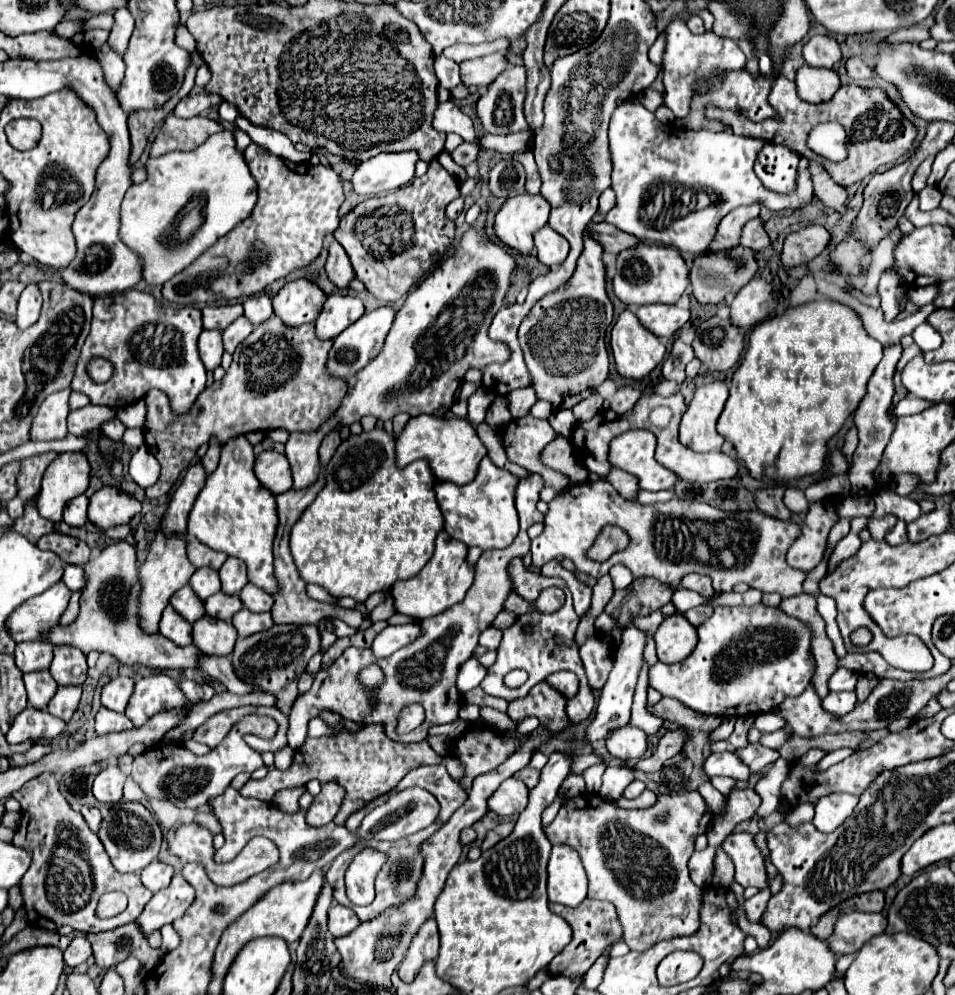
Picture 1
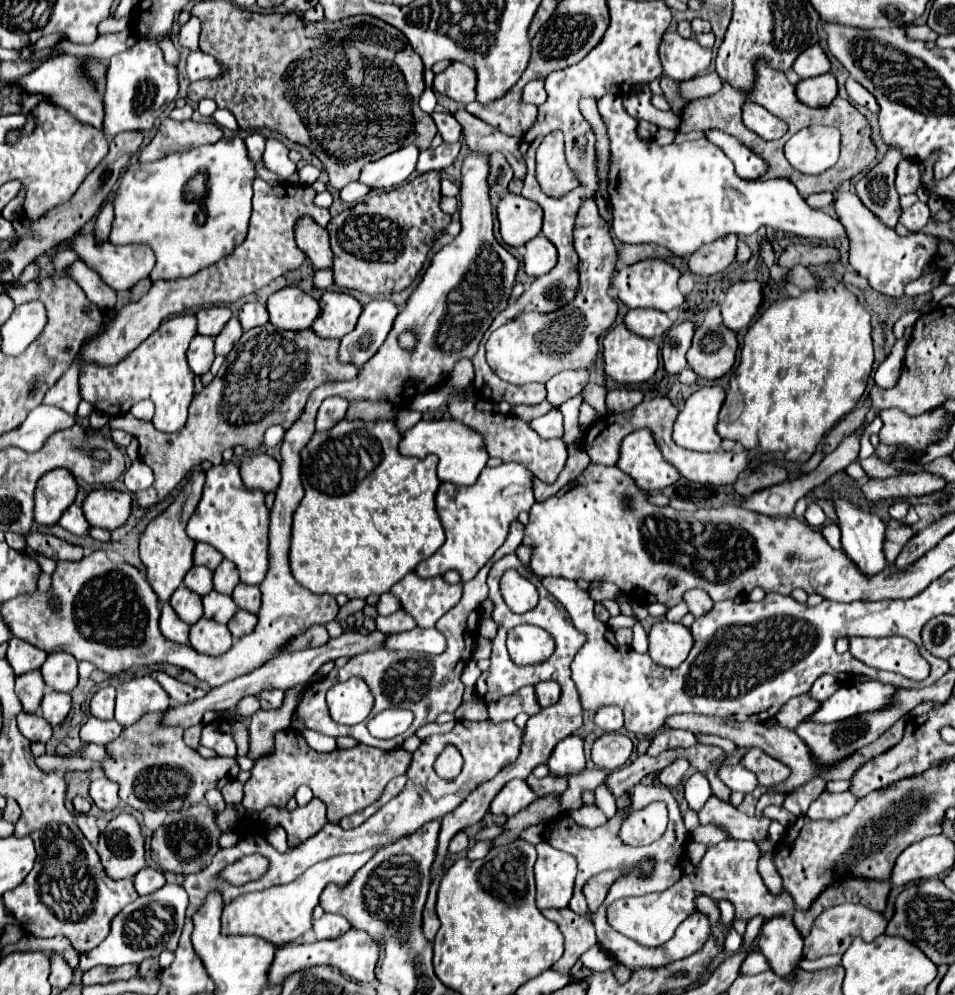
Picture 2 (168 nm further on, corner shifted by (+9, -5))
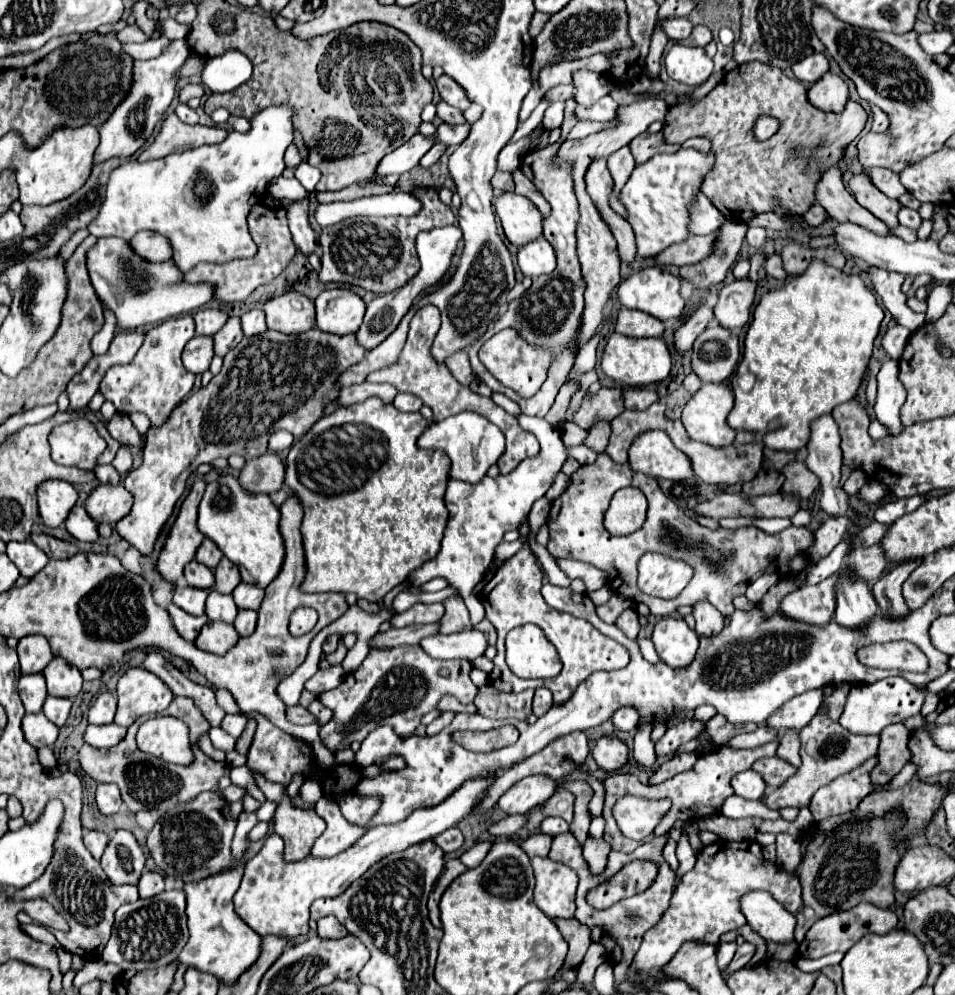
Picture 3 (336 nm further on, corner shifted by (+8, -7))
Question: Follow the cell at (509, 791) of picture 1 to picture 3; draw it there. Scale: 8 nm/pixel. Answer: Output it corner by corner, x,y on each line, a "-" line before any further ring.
527,776
513,784
497,802
497,806
507,814
527,814
535,806
547,802
557,788
557,782
547,776

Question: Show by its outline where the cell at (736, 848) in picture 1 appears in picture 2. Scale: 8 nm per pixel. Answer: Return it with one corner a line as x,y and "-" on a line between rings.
724,840
716,846
710,846
700,860
700,864
694,868
692,874
684,874
676,886
660,892
660,894
648,894
648,896
636,896
636,898
620,898
612,906
608,906
608,924
618,930
620,934
636,940
638,944
646,948
658,948
672,934
676,928
696,912
696,898
706,894
714,900
728,900
734,904
734,920
752,920
754,916
772,918
776,914
790,914
794,910
792,896
782,890
780,894
770,894
770,890
764,886
760,874
758,874
758,858
760,850
756,842
746,840

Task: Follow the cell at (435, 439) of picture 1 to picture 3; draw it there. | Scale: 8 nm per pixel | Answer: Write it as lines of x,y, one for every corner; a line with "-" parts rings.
461,412
443,422
433,422
431,426
427,426
427,430
417,440
417,446
423,450
443,450
451,458
449,476
455,480
475,484
487,474
489,466
495,464
501,452
505,450
505,436
497,426
493,426
483,416
475,412
467,412
467,414

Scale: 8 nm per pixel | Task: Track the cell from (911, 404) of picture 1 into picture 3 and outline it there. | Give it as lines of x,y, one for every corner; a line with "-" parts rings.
854,469
844,483
843,489
849,494
849,496
858,494
867,480
868,478
866,474
861,469

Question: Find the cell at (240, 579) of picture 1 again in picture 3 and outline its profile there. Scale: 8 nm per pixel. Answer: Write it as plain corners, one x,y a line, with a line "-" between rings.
223,558
219,562
219,566
215,568
215,586
213,588
221,594
231,594
239,582
241,582
239,568
229,558

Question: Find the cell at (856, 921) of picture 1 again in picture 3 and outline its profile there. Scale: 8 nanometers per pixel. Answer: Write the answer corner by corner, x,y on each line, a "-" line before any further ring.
861,902
855,908
851,908
851,910
835,912
835,914
829,914
825,918
817,920
809,928
805,940
799,944
797,956
801,956
801,958
821,958
821,956
831,954
831,952
843,952
845,954
865,934
869,934
869,932
873,932
873,934
887,934
895,926
897,926
897,916
891,910
883,910
883,908
877,908
873,904

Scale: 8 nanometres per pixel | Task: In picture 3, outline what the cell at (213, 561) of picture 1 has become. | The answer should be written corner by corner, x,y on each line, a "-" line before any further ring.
205,538
203,540
203,544
199,546
199,550
197,550
197,556
195,556
195,560
197,562
201,562
201,564
205,564
207,568
211,568
211,570
215,570
217,568
217,564
219,564
219,560
223,558
223,552
217,548
217,544
213,544
213,540
209,540
209,538

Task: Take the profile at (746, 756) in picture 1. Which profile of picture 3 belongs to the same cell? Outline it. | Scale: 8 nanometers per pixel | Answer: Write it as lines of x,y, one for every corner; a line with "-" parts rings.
769,756
769,758
759,758
753,766
751,766
755,772
759,772
763,776
763,780
777,788
781,786
785,780
789,780
793,774
795,774
795,768
789,766
785,760
777,758
777,756

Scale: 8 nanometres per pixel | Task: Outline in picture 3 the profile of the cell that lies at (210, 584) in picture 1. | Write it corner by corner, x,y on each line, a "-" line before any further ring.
193,560
185,566
185,580
189,586
201,588
201,590
211,590
215,584
213,572
205,564
199,564
197,560

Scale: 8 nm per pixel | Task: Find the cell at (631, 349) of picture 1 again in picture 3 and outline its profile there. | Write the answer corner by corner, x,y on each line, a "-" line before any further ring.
615,332
603,350
601,368
621,386
647,386
667,378
671,370
671,356
663,338
627,338

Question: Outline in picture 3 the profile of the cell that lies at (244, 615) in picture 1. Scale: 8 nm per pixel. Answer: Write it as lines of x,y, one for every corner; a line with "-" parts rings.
239,610
233,626
237,630
239,636
249,636
253,634
255,630
255,624
257,624
257,612
255,610

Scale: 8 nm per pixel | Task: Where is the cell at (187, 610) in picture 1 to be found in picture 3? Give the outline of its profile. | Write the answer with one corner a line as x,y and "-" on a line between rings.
179,584
175,588
175,596
173,602
183,608
185,612
189,612
191,616
203,616
205,614
205,600
207,600
207,590
199,590
199,588
191,588
187,584

